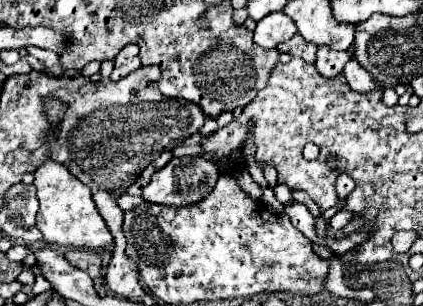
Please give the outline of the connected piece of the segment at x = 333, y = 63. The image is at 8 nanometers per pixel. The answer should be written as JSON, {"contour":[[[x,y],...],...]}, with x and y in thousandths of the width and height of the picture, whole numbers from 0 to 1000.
{"contour":[[[754,154],[745,219],[764,252],[797,252],[811,239],[811,219],[825,193],[830,193],[825,167],[792,167],[778,154]]]}

